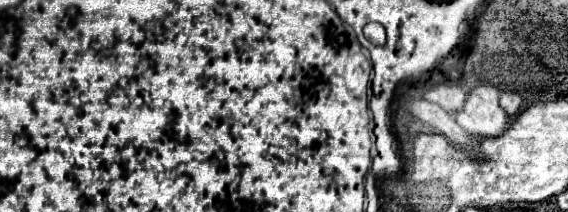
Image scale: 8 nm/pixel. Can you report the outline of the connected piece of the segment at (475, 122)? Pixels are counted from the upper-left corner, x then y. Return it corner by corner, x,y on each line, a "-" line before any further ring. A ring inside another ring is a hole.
494,86
474,88
462,110
454,112
456,122
472,136
500,136
508,128
508,114
498,104
500,90

